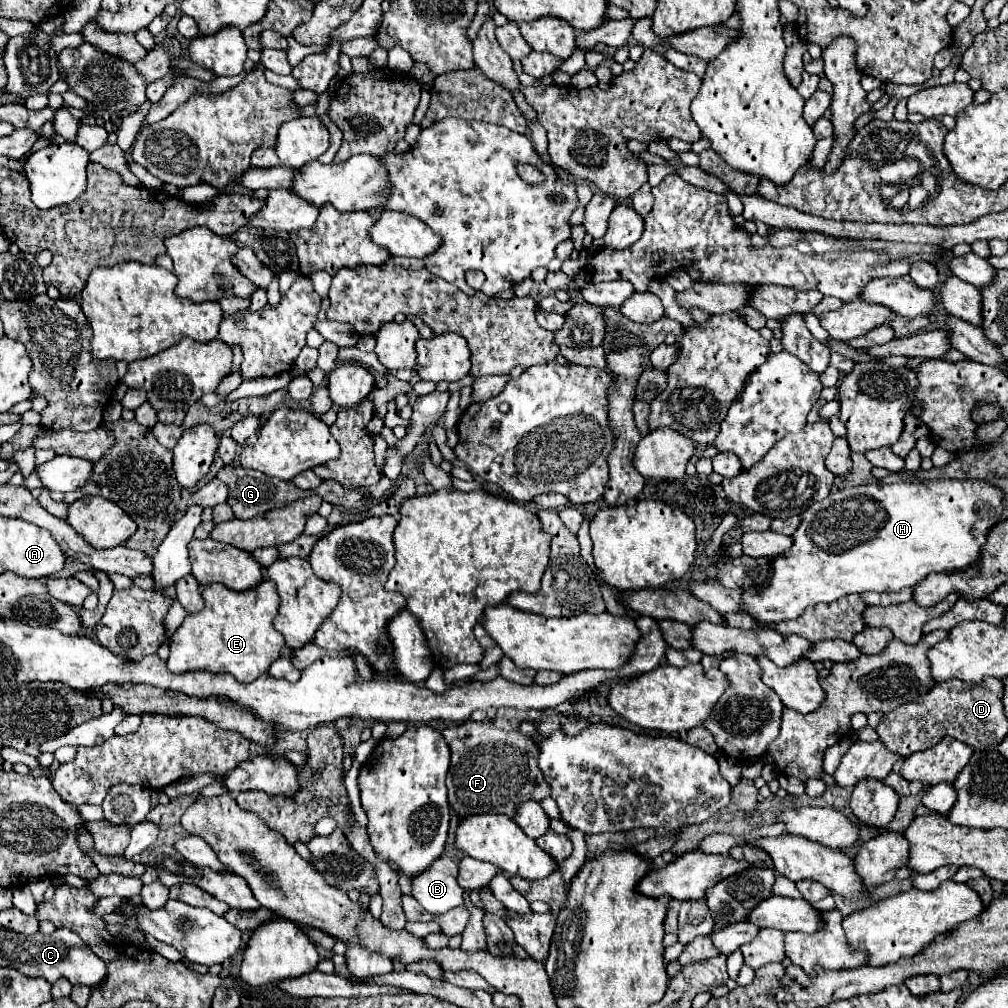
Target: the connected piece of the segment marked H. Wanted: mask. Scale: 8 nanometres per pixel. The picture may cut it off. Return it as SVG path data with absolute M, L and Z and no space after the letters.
M950 479L950 481L916 481L916 483L912 483L912 481L896 481L896 483L874 481L874 483L862 483L858 487L848 487L848 489L842 489L842 491L832 491L824 501L810 505L810 509L806 509L802 513L802 523L796 529L796 533L792 535L794 545L784 555L780 555L780 557L776 557L772 561L774 575L772 575L770 585L760 587L760 589L746 589L742 593L742 611L746 611L752 617L756 617L758 621L764 621L764 623L770 625L770 623L780 623L784 619L796 619L808 607L814 607L818 603L830 603L830 601L836 601L838 597L844 597L844 595L850 595L850 593L898 591L898 589L904 589L904 587L918 585L932 571L960 571L960 569L966 569L974 561L978 561L990 529L994 527L994 523L1000 521L1002 501L1004 501L1002 489L994 489L994 485L986 485L986 481L970 481L970 479L958 479L958 481L954 481L954 479Z

